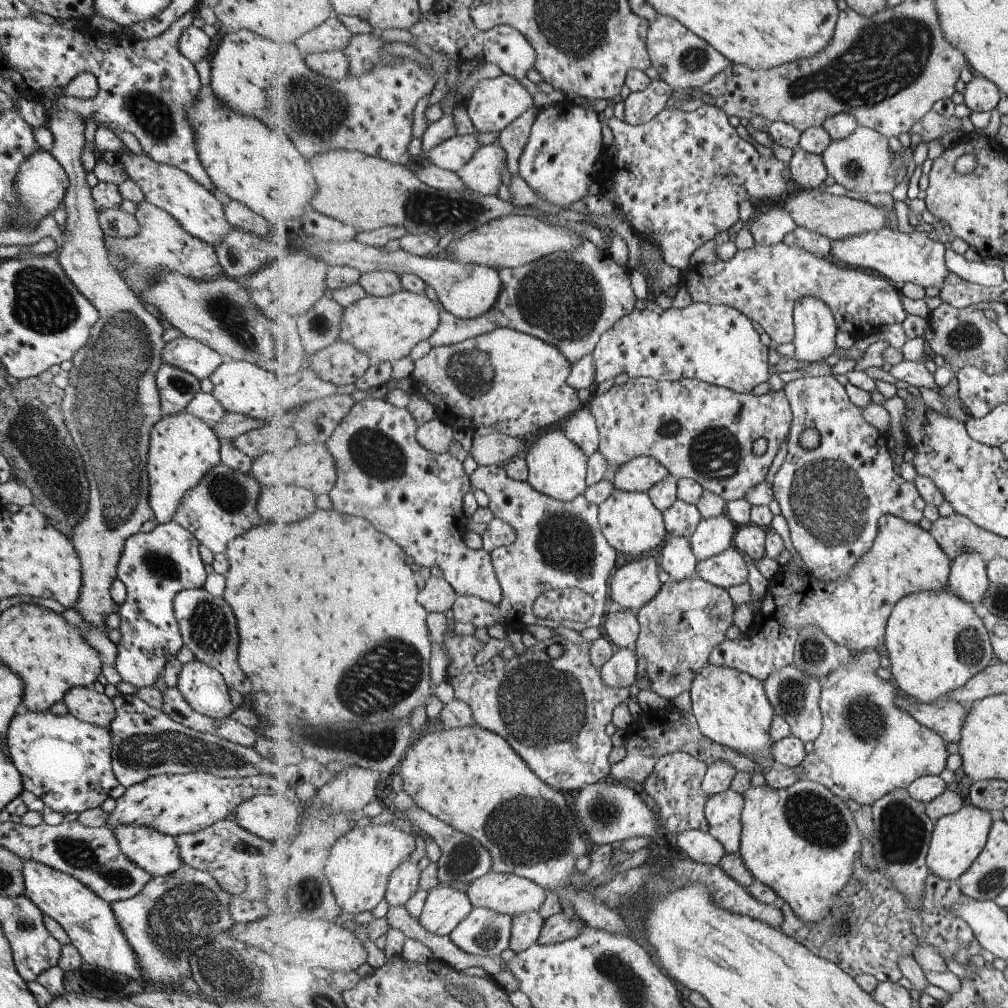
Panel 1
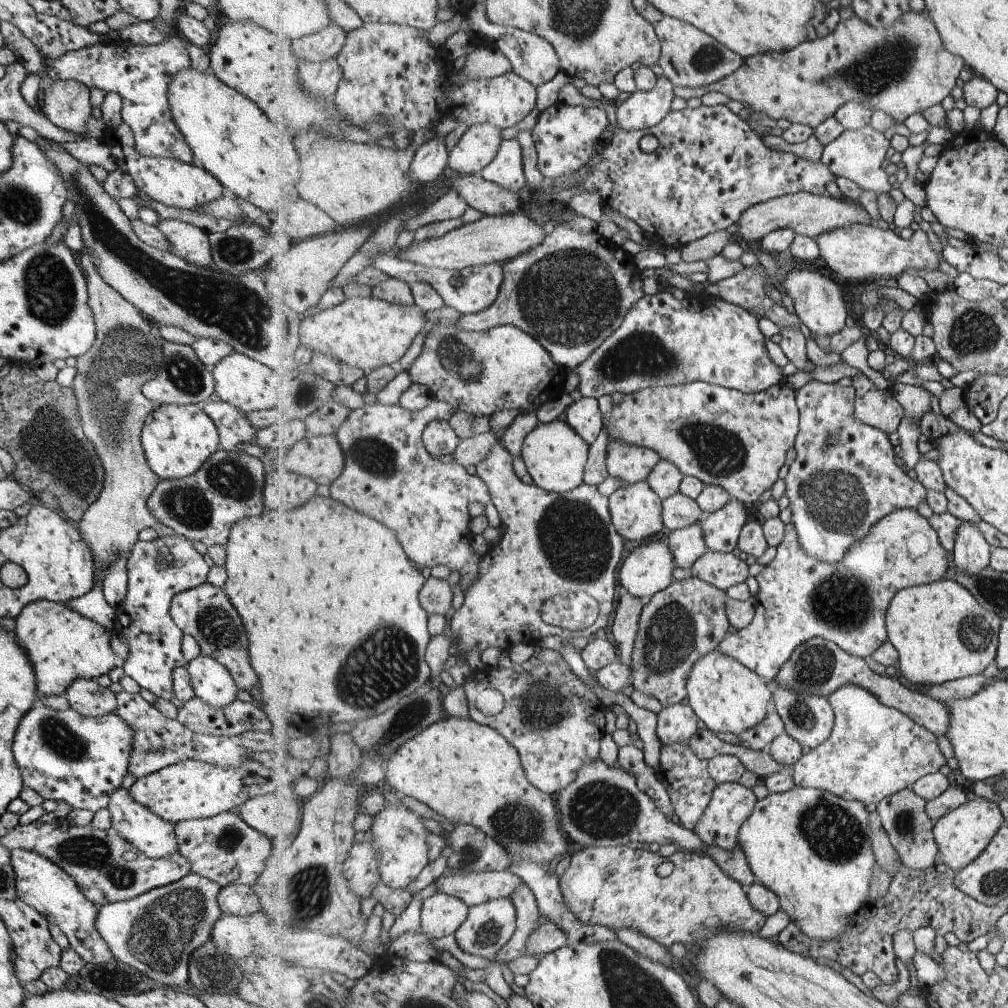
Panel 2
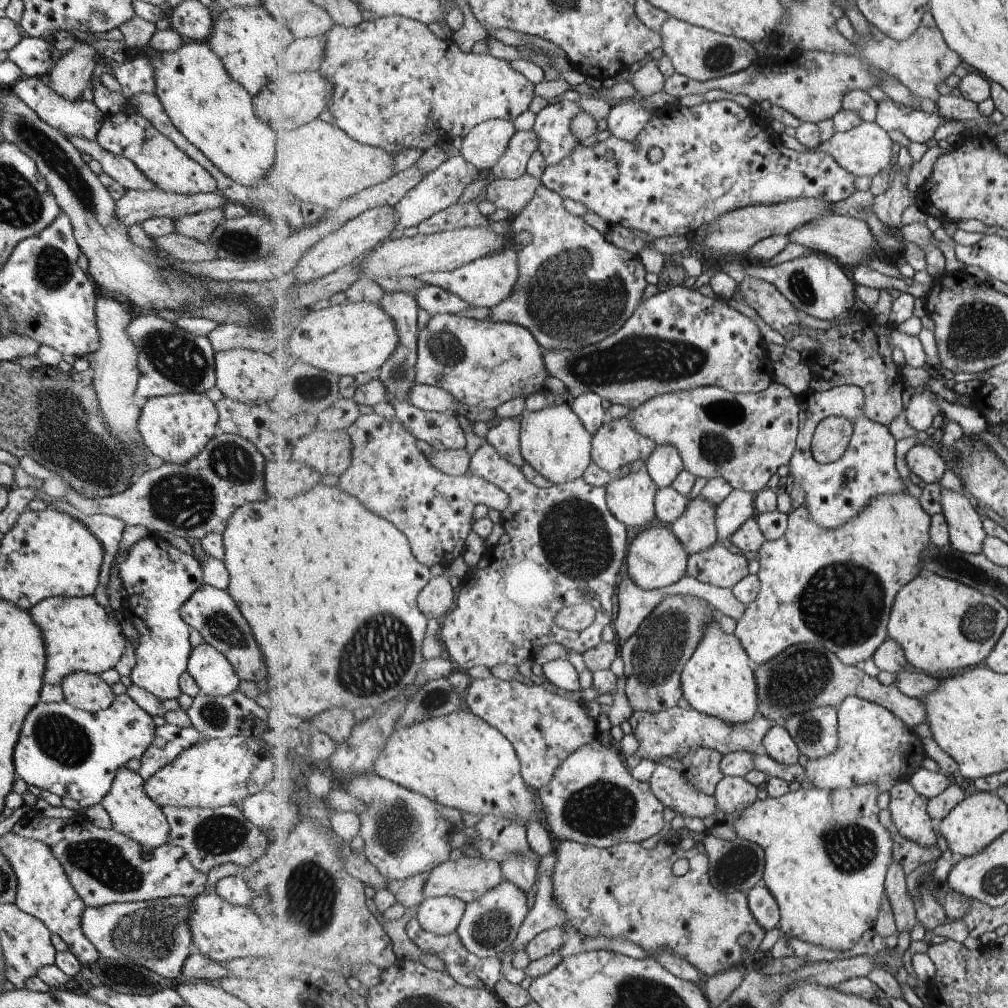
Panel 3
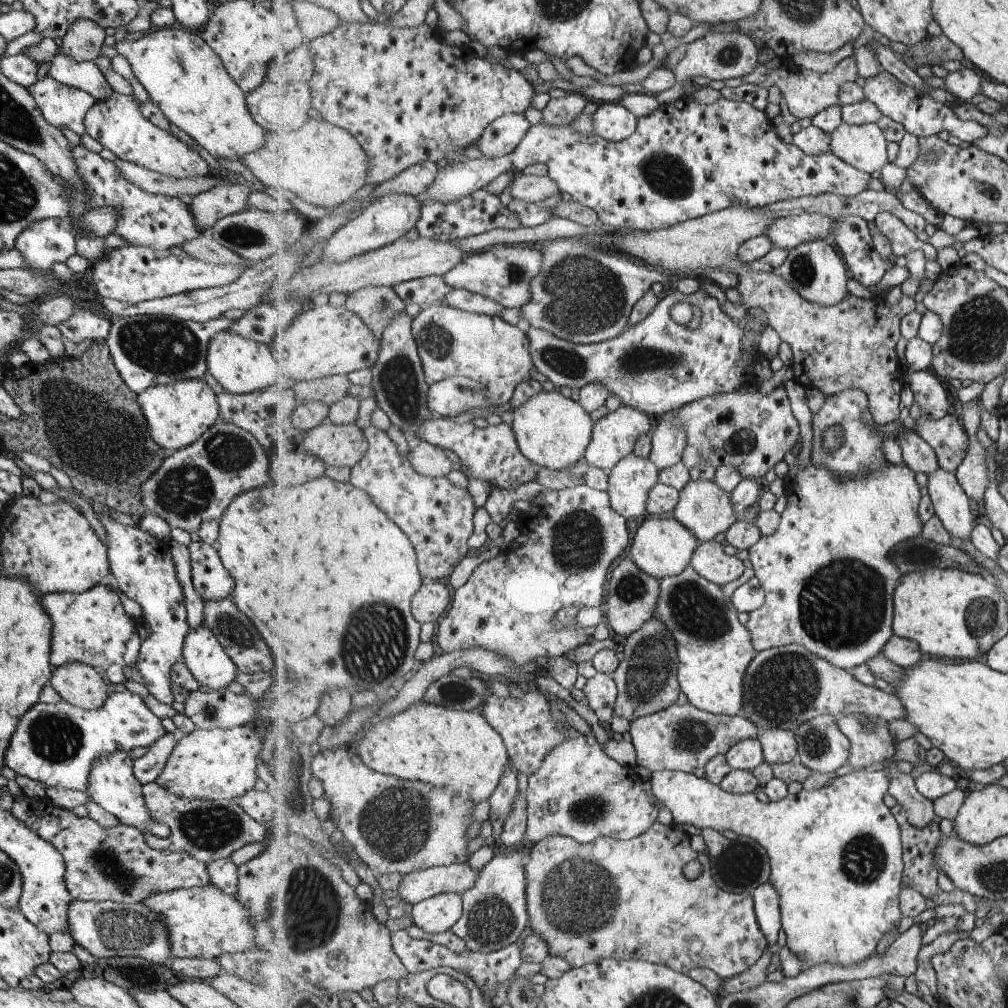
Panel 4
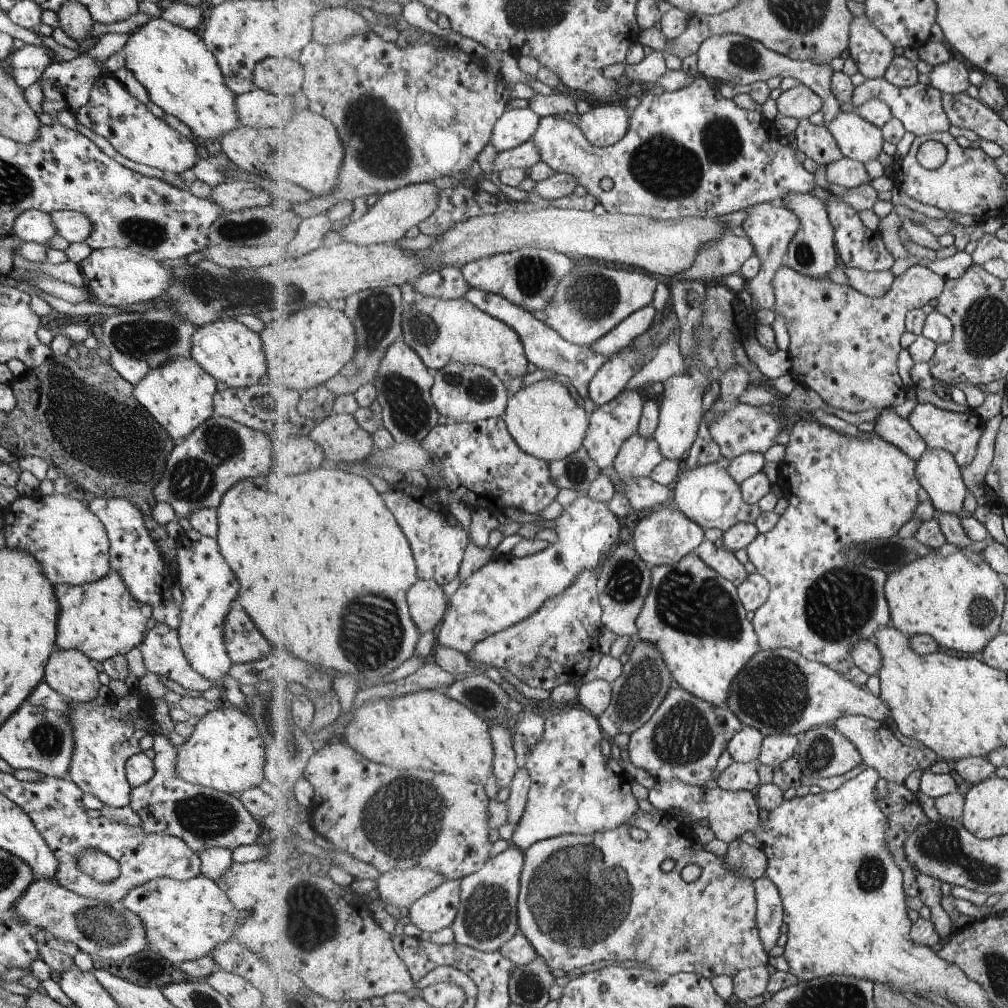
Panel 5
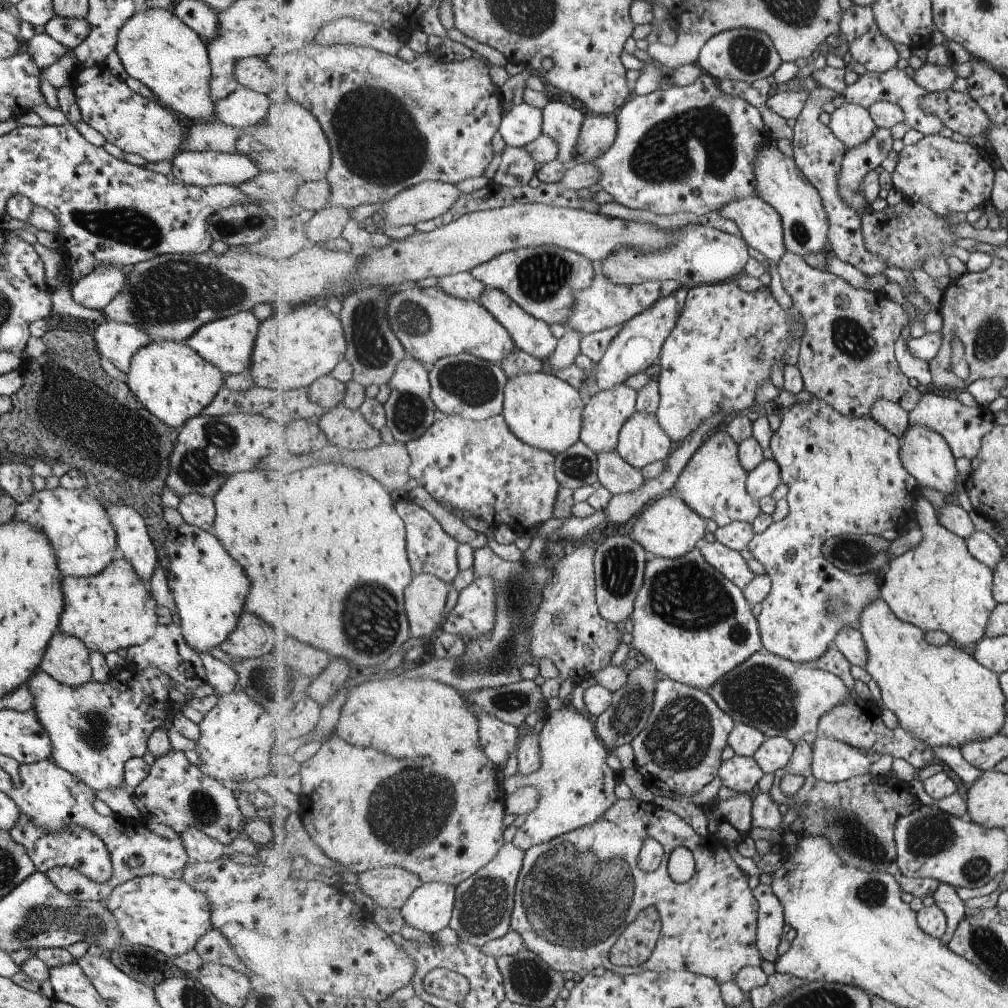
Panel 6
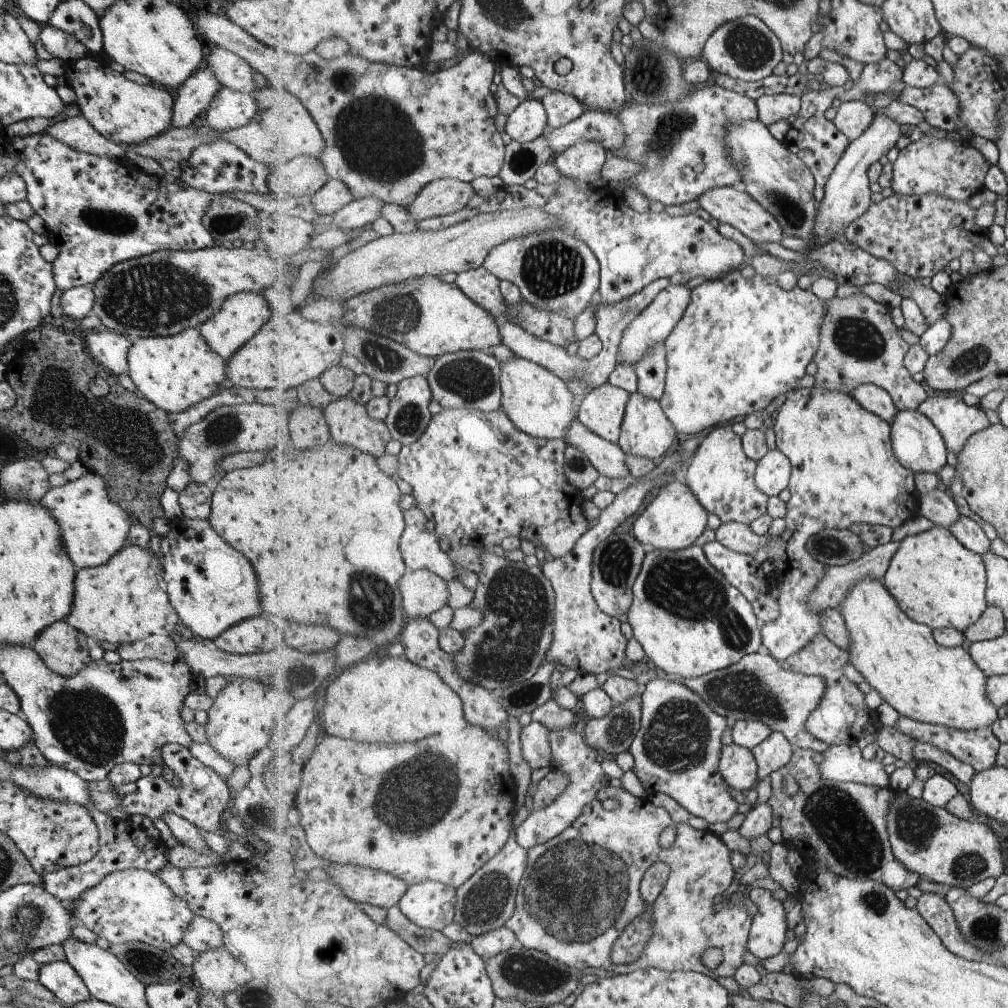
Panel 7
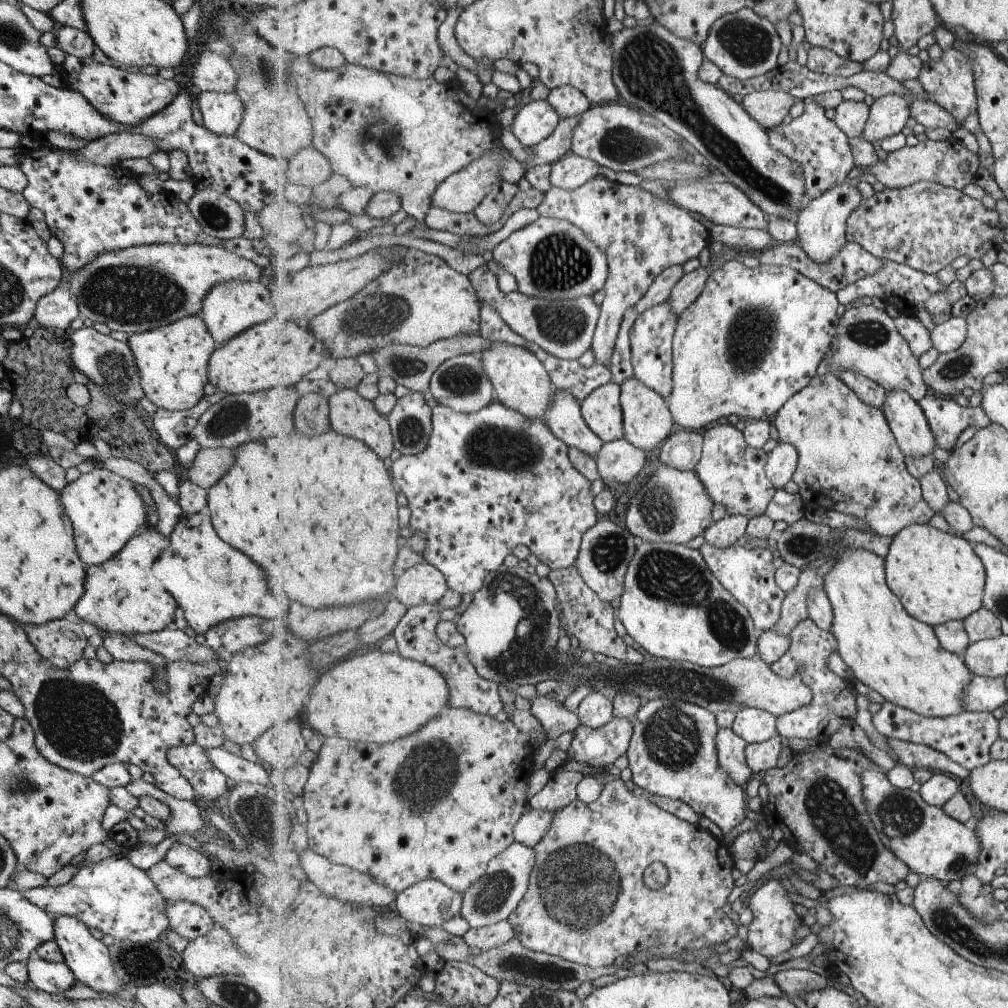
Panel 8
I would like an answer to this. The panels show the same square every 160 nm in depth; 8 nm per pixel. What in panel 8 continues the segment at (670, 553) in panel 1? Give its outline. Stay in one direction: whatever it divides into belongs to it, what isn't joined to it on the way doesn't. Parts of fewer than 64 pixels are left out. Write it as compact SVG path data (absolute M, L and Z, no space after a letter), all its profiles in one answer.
M726 423L704 432L702 457L695 472L714 502L723 505L727 514L752 519L766 514L769 503L778 491L767 476L767 461L768 453L765 450L754 449L747 442L744 431L737 430L734 424Z

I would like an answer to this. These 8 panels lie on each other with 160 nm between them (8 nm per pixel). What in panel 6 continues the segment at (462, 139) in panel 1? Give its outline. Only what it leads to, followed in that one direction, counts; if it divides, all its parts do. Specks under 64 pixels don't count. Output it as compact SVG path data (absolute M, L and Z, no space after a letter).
M531 104L514 106L504 117L500 134L506 147L523 148L543 134L543 112Z

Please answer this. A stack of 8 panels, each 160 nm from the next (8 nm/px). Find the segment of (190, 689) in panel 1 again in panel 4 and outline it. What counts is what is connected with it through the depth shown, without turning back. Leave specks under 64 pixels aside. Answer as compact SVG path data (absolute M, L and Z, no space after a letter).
M203 623L195 630L188 630L181 661L193 680L211 691L225 689L237 675L235 666Z

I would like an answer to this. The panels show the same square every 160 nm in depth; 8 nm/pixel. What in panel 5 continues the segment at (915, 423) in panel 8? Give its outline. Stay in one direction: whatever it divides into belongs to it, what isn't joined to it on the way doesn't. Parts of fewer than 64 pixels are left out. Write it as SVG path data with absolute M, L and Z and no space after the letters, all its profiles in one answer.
M930 448L930 451L917 462L918 478L922 488L929 494L931 502L935 507L935 511L945 514L956 514L961 518L965 514L963 510L963 502L968 493L968 487L964 481L962 469L955 460L955 456L949 450L935 450Z

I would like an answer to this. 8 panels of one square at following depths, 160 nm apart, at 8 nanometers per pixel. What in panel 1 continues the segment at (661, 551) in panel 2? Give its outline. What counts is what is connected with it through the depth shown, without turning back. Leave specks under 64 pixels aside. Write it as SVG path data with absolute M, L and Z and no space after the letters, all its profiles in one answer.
M655 556L634 558L617 569L612 578L612 598L623 609L641 610L662 590L660 562Z

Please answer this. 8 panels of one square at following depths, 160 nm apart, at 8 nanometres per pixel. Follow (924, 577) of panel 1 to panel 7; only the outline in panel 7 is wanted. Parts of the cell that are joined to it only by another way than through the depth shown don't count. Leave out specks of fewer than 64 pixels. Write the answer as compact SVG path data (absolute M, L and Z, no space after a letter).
M819 385L801 387L791 391L786 401L778 409L773 426L776 446L793 463L789 483L791 494L788 503L786 527L777 537L767 538L768 565L775 572L773 580L780 590L780 617L776 621L761 625L763 651L769 652L779 662L802 651L822 632L822 612L813 613L808 608L811 591L821 583L826 566L821 564L807 549L807 540L825 529L849 529L856 522L881 524L889 528L899 528L903 522L920 515L921 495L915 486L915 474L903 466L895 454L892 443L892 426L882 416L869 412L850 394L829 391Z

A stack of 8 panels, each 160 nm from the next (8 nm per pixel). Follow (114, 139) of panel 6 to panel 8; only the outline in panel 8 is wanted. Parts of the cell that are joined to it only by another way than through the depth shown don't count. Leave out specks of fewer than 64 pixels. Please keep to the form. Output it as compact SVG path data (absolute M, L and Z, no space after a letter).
M65 54L64 56L61 68L69 84L67 88L79 92L100 115L118 125L131 126L147 120L165 108L179 93L179 88L173 79L161 78L157 74L142 74L137 69L120 69L109 64L101 64L93 57L77 58Z

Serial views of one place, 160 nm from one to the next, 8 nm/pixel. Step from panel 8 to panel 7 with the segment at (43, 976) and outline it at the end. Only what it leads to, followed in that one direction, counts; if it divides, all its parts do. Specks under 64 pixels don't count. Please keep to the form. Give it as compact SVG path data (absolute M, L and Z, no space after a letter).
M66 960L40 965L37 981L66 1007L91 998L83 981Z

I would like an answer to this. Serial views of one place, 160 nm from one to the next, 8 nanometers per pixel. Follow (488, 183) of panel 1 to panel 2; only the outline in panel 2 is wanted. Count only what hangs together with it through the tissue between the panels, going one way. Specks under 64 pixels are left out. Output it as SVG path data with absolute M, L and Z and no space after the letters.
M503 140L498 156L495 156L495 160L481 170L480 175L489 182L503 186L507 192L526 190L523 148L519 140Z

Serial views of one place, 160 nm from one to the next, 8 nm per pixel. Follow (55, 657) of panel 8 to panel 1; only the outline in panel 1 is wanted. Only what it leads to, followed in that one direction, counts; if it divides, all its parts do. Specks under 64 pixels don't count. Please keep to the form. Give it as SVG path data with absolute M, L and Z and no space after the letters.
M91 686L70 688L62 698L64 705L69 713L76 719L109 728L112 718L115 716L112 699L109 699L104 693L96 692Z

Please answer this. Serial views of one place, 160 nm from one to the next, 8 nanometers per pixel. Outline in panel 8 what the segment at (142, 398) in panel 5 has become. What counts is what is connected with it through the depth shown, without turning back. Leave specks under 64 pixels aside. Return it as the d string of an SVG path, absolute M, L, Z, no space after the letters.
M199 314L184 316L174 323L130 334L126 343L138 368L144 397L157 409L190 409L203 396L203 386L208 382L207 359L215 344Z

